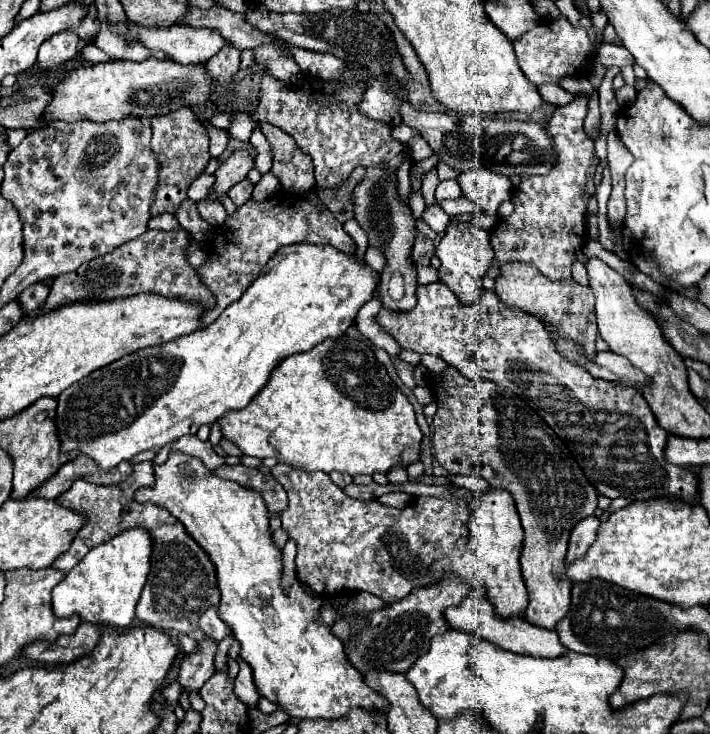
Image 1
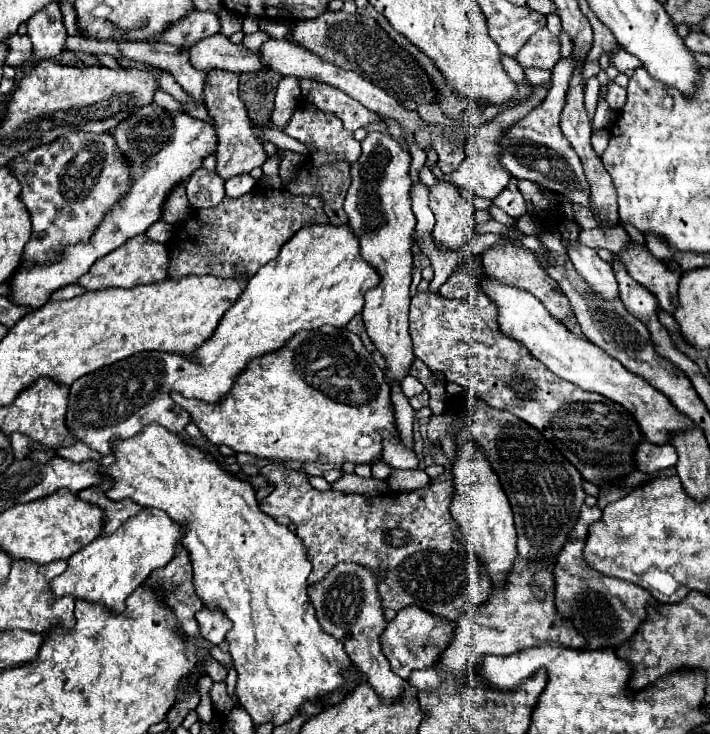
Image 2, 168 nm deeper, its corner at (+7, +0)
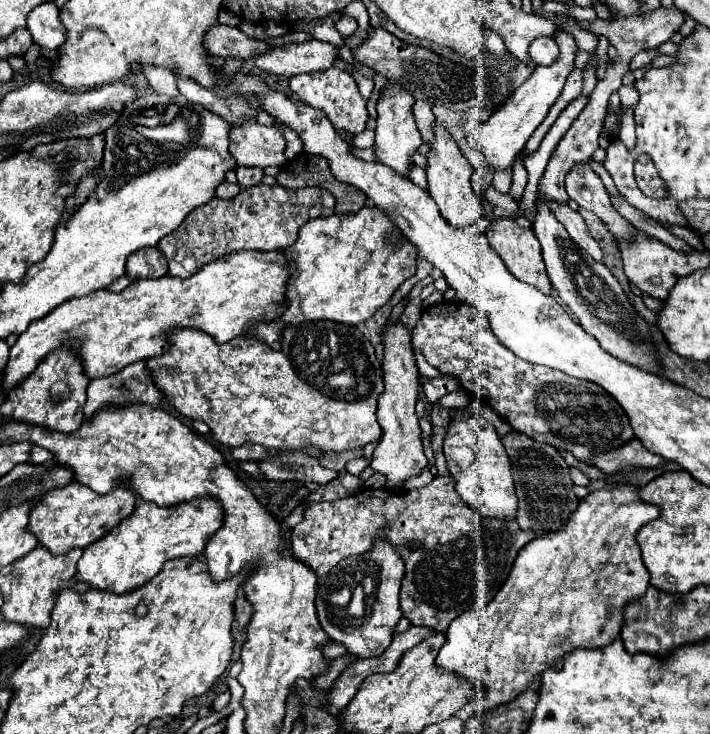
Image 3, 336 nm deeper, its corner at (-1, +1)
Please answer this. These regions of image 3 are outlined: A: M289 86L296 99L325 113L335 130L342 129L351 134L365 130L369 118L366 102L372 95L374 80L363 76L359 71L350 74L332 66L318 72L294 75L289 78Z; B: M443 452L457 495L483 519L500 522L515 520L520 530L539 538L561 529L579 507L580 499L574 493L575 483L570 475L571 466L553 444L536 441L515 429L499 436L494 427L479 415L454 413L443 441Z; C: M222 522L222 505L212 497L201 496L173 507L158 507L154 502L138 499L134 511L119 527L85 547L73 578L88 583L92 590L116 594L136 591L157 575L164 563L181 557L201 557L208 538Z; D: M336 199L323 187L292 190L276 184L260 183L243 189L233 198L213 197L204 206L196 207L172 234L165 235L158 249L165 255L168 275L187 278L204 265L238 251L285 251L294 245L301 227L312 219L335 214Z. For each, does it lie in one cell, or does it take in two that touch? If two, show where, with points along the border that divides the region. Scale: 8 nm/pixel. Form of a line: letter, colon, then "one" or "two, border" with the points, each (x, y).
A: two, border (351, 74), (359, 93), (366, 101)
B: two, border (501, 436), (500, 442), (510, 463), (515, 497), (517, 499), (515, 519)
C: one
D: one

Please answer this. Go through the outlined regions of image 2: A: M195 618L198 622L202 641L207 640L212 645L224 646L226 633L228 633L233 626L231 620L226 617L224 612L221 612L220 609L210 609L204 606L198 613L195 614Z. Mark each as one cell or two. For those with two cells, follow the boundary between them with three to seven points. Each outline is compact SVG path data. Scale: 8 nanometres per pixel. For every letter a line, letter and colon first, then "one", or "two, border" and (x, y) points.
A: one

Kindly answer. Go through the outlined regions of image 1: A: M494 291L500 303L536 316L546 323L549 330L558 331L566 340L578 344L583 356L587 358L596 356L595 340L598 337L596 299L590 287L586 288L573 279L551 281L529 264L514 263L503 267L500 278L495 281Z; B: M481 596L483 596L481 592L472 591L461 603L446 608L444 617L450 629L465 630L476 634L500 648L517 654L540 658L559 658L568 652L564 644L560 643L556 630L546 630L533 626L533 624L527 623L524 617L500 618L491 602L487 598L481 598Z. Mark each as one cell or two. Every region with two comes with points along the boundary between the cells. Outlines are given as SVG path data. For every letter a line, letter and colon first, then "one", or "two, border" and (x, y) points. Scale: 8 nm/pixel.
A: one
B: one

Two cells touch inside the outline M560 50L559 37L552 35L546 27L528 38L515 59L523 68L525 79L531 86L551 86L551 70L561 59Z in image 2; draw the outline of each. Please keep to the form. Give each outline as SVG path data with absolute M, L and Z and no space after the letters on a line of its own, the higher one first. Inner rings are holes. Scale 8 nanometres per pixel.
M541 28L528 38L515 58L522 68L553 70L561 59L559 37L552 35L548 28Z
M533 67L523 68L523 71L526 81L528 81L531 86L544 85L547 88L551 86L552 71Z

